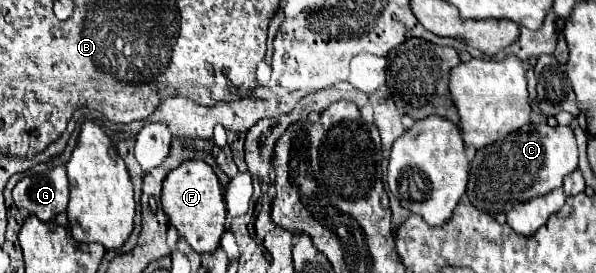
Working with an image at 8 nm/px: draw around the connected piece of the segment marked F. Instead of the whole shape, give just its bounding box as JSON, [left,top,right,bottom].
[162,161,226,253]

